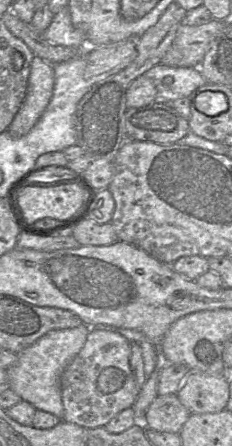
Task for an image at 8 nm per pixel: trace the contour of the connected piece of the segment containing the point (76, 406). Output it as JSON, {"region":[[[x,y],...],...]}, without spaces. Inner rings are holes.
{"region":[[[91,330],[84,347],[61,377],[64,407],[62,421],[85,428],[104,427],[121,411],[132,407],[139,391],[130,366],[130,355],[131,343],[124,336],[115,332]]]}

